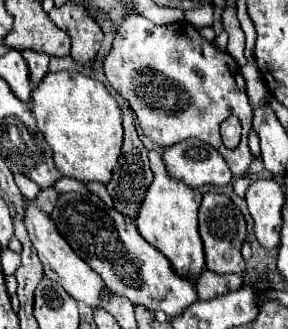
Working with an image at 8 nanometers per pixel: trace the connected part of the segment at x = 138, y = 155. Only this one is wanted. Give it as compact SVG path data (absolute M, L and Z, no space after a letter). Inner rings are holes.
M125 104L123 106L123 128L125 128L125 142L121 148L121 156L117 160L117 166L113 168L113 178L107 184L107 190L113 198L113 208L117 212L121 212L123 216L135 218L141 206L141 200L145 198L145 192L149 188L149 184L153 182L153 172L149 168L149 160L147 160L147 148L141 144L137 132L135 132L135 116L131 112L131 108Z

